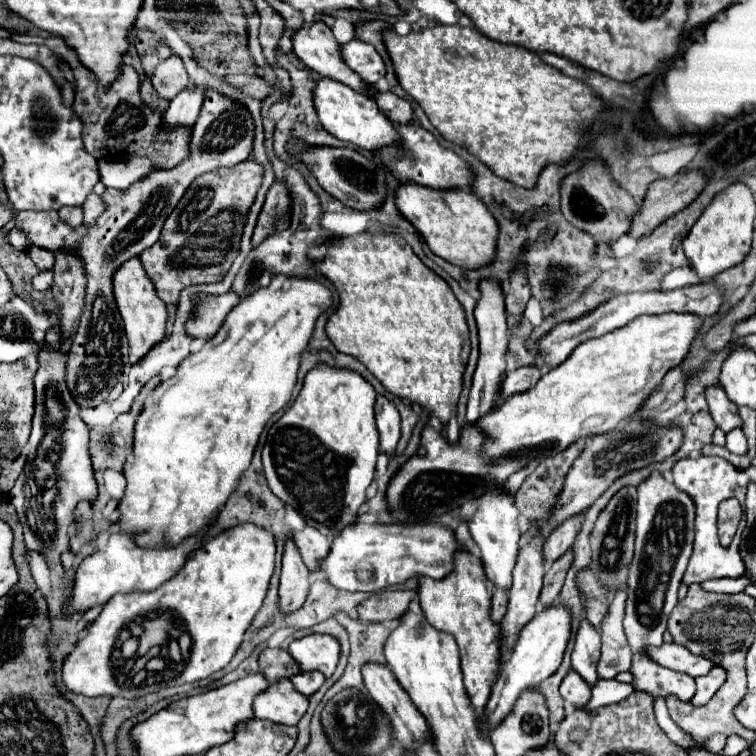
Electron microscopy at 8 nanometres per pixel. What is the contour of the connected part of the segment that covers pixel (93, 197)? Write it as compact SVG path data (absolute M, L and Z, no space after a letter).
M88 194L88 200L84 202L84 226L86 228L92 228L98 220L98 216L106 210L106 204L102 200L102 196L98 194Z

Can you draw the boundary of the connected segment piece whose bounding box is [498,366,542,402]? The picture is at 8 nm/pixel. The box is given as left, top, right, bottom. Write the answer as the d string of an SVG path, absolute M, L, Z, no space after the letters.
M526 366L526 368L518 368L518 370L512 370L512 372L506 372L504 374L504 384L500 386L500 402L504 400L504 396L510 396L514 392L524 392L528 388L532 388L538 380L540 380L542 372L536 368L536 366Z

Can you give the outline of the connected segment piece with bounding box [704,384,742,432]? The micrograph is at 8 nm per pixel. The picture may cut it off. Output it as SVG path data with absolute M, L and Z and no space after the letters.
M716 384L708 386L704 394L706 394L708 406L710 406L710 414L718 428L722 428L724 432L730 432L732 428L742 426L736 404L732 404L732 400L728 400L726 392L720 386L716 386Z

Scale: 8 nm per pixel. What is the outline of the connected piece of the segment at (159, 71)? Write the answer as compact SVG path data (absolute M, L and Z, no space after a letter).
M170 56L152 74L152 86L156 88L158 96L164 100L172 100L176 94L186 90L188 84L190 84L188 74L178 56Z

